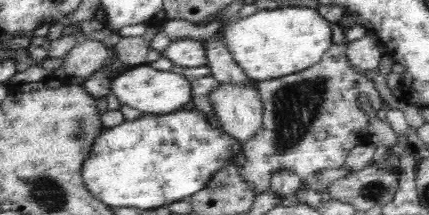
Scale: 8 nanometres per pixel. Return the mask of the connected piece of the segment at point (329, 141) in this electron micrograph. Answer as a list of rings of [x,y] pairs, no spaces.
[[[352,26],[348,31],[344,31],[344,39],[340,43],[328,47],[328,51],[316,65],[278,79],[256,82],[255,89],[264,106],[262,125],[243,143],[244,163],[237,167],[238,177],[246,186],[252,188],[254,199],[270,191],[272,179],[280,171],[293,173],[301,182],[306,182],[322,171],[339,169],[356,145],[368,145],[371,142],[368,118],[356,106],[356,97],[360,93],[366,93],[378,106],[380,95],[372,79],[368,75],[354,71],[347,57],[348,47],[366,35],[367,30],[362,26]]]

